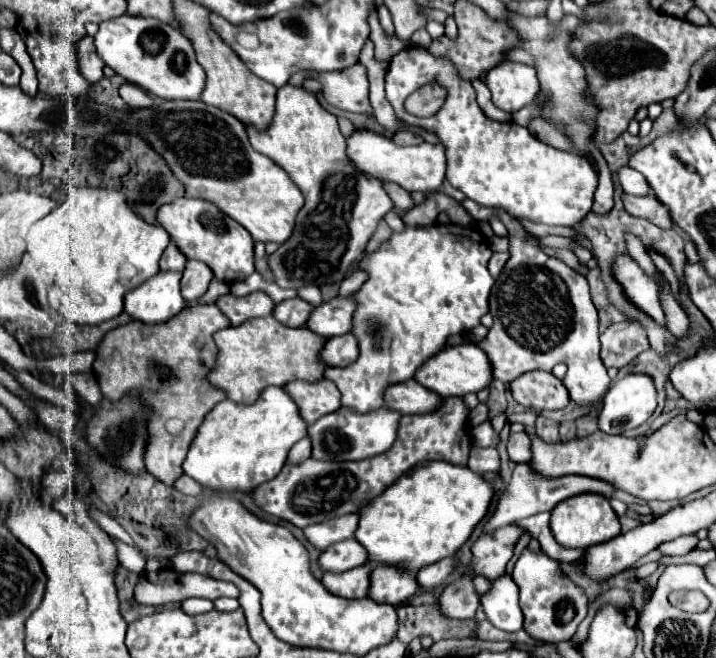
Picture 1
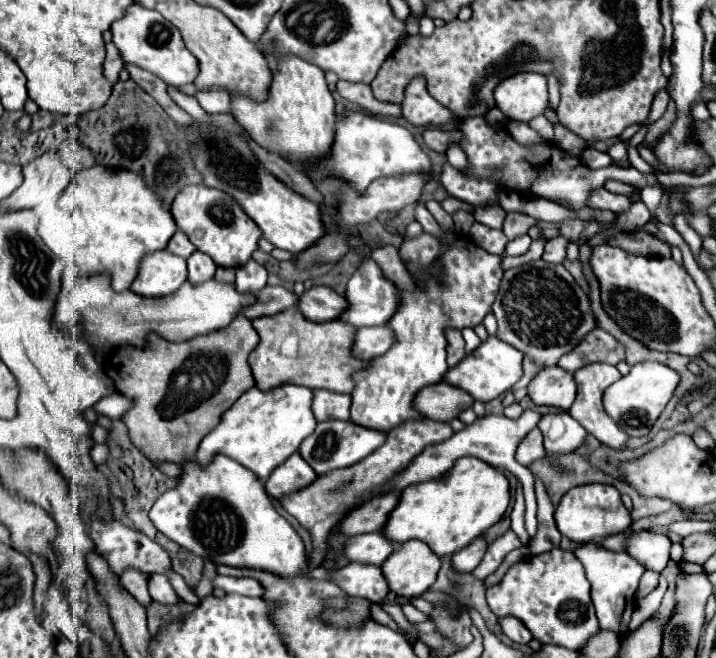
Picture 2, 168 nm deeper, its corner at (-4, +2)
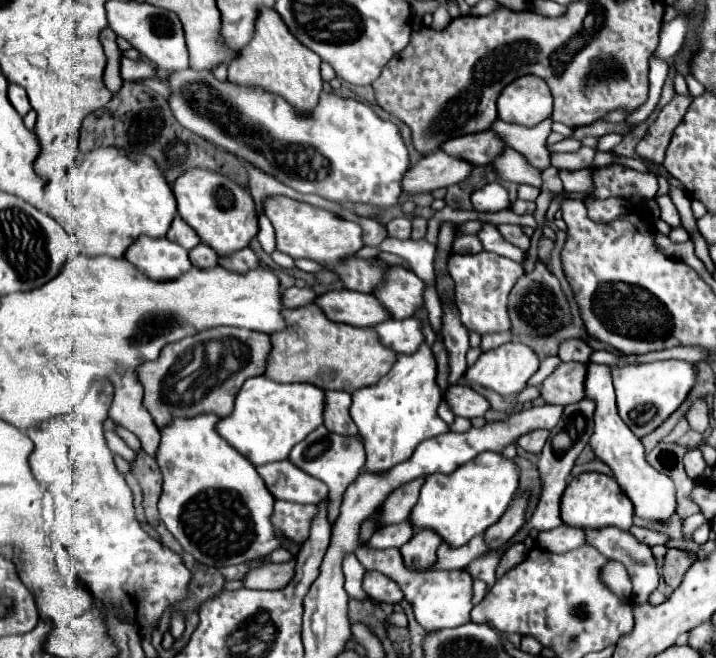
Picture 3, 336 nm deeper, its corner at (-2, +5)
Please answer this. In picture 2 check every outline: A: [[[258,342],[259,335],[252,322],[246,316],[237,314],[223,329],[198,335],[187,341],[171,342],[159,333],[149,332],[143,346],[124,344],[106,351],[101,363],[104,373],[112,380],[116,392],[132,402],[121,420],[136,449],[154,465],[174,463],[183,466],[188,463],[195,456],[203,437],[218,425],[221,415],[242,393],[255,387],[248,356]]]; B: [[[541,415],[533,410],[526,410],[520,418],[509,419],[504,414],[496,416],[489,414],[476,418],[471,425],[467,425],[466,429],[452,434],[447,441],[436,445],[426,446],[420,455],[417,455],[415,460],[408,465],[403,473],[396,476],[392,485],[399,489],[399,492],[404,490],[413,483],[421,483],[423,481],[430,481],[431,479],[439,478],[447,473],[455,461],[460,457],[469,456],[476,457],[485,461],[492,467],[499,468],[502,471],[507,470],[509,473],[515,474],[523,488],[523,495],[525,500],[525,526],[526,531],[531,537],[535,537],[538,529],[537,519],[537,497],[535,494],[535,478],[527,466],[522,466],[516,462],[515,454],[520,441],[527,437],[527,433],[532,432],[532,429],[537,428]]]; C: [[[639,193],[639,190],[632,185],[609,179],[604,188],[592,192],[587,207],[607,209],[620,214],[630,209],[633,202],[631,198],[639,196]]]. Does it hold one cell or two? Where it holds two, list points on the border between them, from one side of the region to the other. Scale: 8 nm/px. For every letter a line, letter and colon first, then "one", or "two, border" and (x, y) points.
A: one
B: one
C: two, border (604, 188), (617, 193), (630, 198)

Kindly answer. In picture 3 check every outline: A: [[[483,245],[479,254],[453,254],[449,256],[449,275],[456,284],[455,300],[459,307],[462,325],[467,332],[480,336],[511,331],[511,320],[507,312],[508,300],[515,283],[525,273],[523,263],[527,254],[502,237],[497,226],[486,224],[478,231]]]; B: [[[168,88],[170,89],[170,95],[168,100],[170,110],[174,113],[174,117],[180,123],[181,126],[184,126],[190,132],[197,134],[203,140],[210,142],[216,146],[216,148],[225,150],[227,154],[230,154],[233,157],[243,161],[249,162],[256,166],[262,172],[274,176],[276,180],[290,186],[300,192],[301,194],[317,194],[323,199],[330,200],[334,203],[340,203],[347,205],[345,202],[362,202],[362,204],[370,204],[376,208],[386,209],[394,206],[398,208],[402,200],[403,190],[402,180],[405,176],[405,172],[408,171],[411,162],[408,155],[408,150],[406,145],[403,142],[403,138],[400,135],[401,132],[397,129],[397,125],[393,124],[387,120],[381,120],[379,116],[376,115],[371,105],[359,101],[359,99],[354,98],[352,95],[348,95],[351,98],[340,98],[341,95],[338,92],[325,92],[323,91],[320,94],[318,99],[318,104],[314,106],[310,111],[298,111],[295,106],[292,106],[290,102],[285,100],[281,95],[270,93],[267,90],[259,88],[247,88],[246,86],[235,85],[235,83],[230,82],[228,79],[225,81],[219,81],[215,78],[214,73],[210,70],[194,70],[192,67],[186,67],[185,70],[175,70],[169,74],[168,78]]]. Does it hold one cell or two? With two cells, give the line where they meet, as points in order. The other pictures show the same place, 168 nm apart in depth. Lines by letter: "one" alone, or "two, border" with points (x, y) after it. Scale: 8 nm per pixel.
A: two, border (483, 251), (491, 251), (522, 264)
B: one

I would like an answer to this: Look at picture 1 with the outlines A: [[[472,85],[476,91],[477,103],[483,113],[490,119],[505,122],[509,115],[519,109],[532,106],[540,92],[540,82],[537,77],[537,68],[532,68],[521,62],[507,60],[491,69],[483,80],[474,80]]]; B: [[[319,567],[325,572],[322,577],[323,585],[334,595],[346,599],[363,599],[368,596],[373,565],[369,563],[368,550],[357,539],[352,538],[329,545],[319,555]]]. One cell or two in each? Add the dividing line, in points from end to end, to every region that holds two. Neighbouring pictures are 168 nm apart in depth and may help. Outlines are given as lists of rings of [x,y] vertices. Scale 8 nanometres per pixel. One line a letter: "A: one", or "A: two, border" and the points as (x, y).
A: two, border (484, 79), (484, 83), (490, 91), (491, 102), (508, 116)
B: two, border (368, 563), (339, 572), (325, 572)

